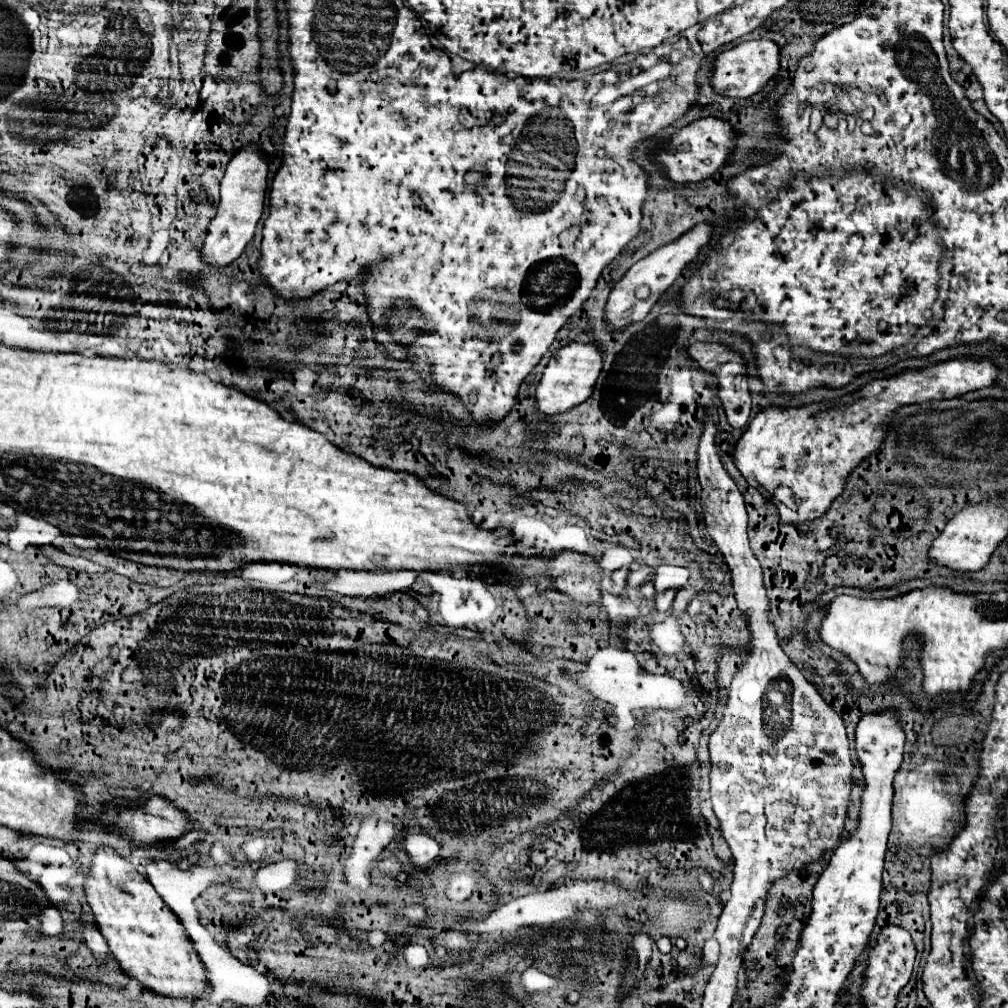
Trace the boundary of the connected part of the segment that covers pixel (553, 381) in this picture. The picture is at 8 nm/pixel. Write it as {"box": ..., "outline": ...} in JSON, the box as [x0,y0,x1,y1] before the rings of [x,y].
{"box":[536,343,602,421],"outline":[[[570,343],[558,351],[554,351],[552,359],[548,361],[542,379],[538,383],[538,397],[536,397],[536,409],[542,415],[544,421],[548,421],[552,415],[562,415],[576,405],[584,403],[596,385],[596,379],[602,369],[602,353],[592,343]]]}

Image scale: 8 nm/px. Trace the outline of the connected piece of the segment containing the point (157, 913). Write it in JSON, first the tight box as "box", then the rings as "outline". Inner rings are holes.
{"box":[84,845,208,999],"outline":[[[108,845],[98,847],[84,881],[84,891],[96,925],[108,939],[110,953],[118,959],[126,975],[138,979],[146,987],[152,987],[160,997],[184,999],[186,993],[192,993],[196,999],[202,997],[208,989],[202,981],[204,965],[182,923],[128,859],[120,857]]]}

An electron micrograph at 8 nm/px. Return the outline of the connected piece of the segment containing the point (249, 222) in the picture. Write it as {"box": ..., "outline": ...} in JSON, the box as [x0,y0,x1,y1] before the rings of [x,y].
{"box":[200,145,268,269],"outline":[[[254,145],[240,149],[234,157],[232,163],[226,167],[226,175],[220,185],[220,203],[218,211],[212,217],[208,225],[206,239],[200,247],[200,257],[204,259],[206,265],[222,269],[228,267],[234,259],[240,257],[244,247],[250,243],[254,237],[254,229],[258,219],[262,217],[264,211],[264,193],[266,193],[266,179],[268,179],[268,163],[266,157],[256,151]]]}

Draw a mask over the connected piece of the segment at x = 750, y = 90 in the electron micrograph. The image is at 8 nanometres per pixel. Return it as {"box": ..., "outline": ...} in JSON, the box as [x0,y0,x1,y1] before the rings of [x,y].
{"box":[712,39,780,97],"outline":[[[758,39],[758,41],[746,41],[740,43],[728,51],[722,51],[716,61],[714,61],[714,69],[712,69],[712,89],[720,95],[728,95],[728,97],[752,97],[754,93],[758,93],[780,69],[778,63],[778,47],[776,43],[768,41],[768,39]]]}

